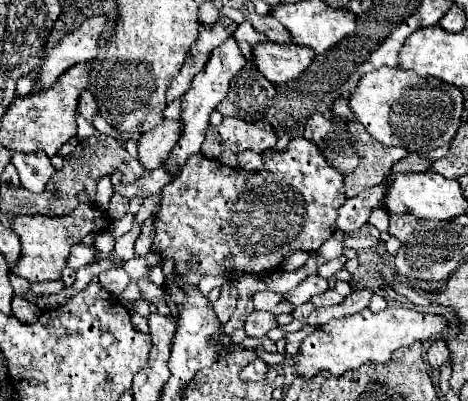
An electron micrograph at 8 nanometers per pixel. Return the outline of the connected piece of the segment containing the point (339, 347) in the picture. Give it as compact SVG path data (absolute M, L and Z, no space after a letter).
M392 304L382 312L372 312L364 308L362 312L330 320L324 326L318 326L300 346L300 358L296 364L298 374L314 376L320 370L330 370L334 376L340 376L348 370L360 368L364 362L388 362L394 350L402 346L412 346L416 342L430 342L434 336L444 336L450 330L450 322L440 314L420 312L410 306Z

